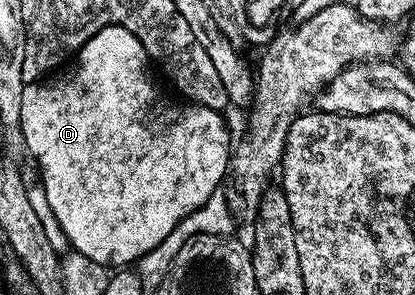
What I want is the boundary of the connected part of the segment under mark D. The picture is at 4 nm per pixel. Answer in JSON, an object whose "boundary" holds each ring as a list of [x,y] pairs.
{"boundary":[[[108,25],[95,31],[95,35],[91,35],[91,39],[87,39],[87,43],[83,43],[77,50],[76,60],[77,66],[70,73],[63,74],[62,77],[53,75],[48,79],[26,84],[23,91],[23,107],[21,108],[21,130],[23,131],[25,148],[28,156],[33,156],[37,160],[38,167],[41,168],[41,185],[45,188],[45,201],[49,204],[49,209],[53,212],[58,227],[65,232],[66,239],[73,244],[70,246],[76,252],[87,255],[87,259],[95,259],[100,265],[129,267],[147,255],[153,248],[159,247],[181,220],[185,219],[187,215],[191,215],[196,209],[203,208],[212,193],[222,188],[229,171],[231,156],[229,129],[225,126],[224,119],[221,118],[224,116],[218,110],[209,109],[205,105],[192,103],[172,105],[171,102],[164,101],[161,98],[160,87],[153,82],[153,77],[149,74],[149,68],[151,68],[149,50],[131,31],[127,31],[127,27]]]}

